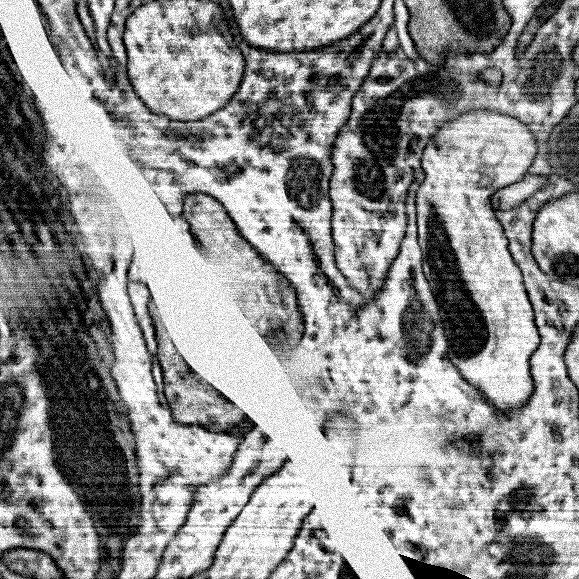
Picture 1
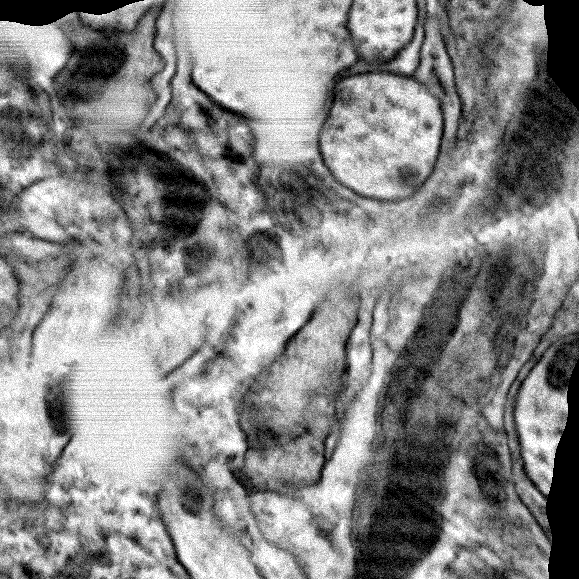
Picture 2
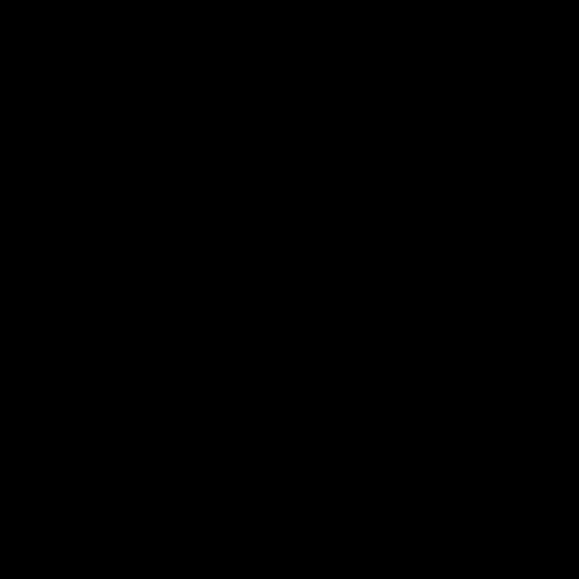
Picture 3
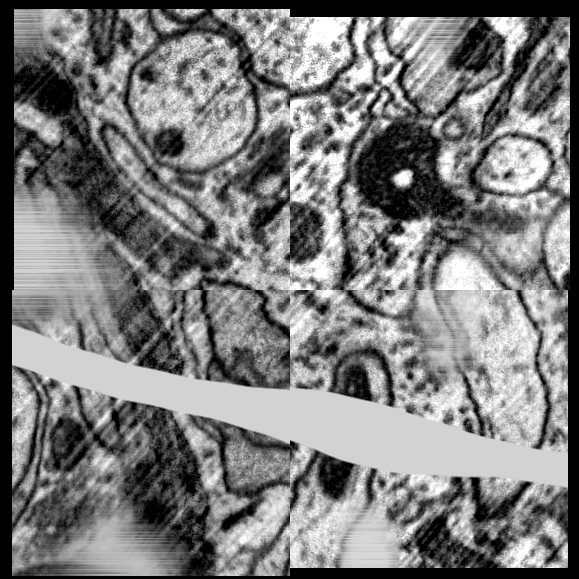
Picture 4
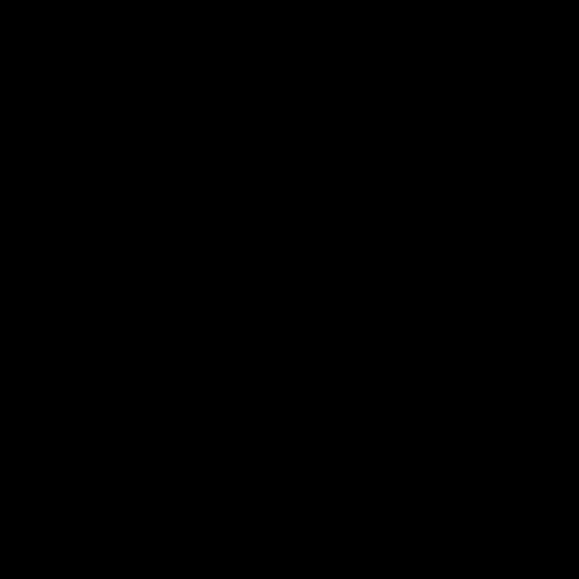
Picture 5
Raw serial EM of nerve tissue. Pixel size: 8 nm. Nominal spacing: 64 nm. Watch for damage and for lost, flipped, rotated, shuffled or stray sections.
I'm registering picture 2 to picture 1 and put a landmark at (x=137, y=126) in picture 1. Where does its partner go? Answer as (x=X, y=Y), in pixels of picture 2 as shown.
(x=427, y=207)

